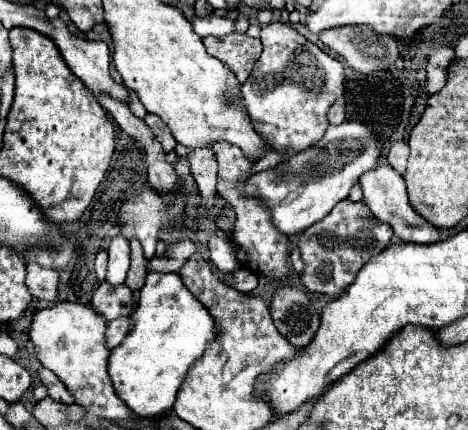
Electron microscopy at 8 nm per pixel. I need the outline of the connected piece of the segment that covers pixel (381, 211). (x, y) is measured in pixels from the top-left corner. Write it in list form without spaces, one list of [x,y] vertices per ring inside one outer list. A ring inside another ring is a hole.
[[[379,159],[379,165],[373,169],[373,171],[367,171],[363,177],[361,177],[361,189],[363,189],[363,201],[367,203],[367,207],[371,209],[371,213],[389,223],[395,231],[395,235],[401,239],[401,241],[409,241],[409,243],[437,243],[441,241],[445,235],[443,231],[439,231],[437,227],[429,225],[409,203],[407,199],[407,191],[405,191],[405,181],[401,175],[397,175],[393,171],[393,167],[385,161],[385,159]]]

